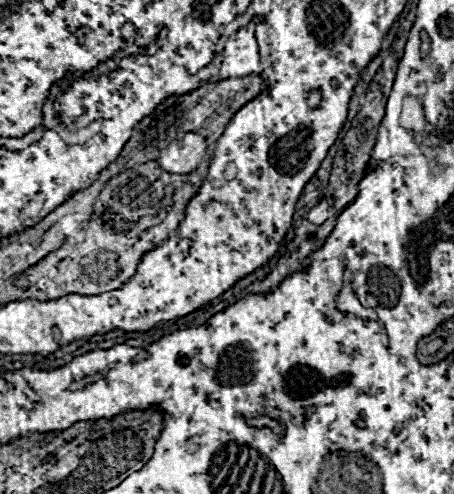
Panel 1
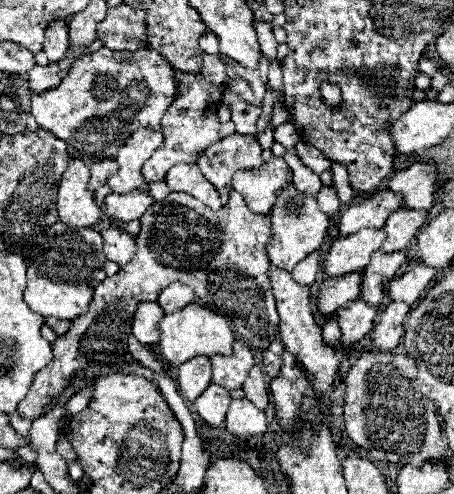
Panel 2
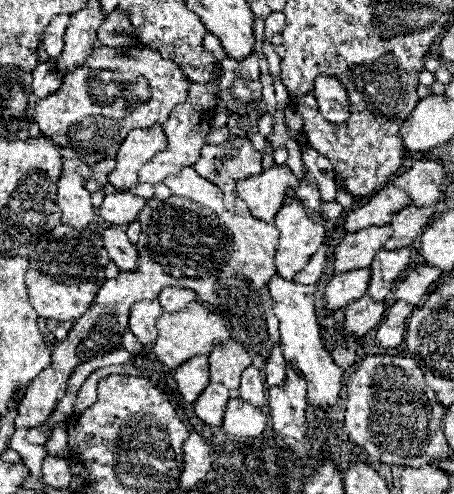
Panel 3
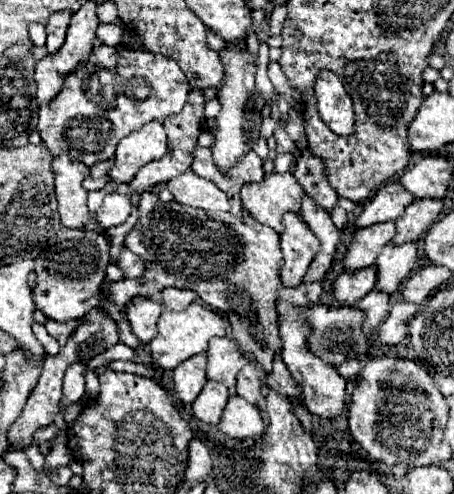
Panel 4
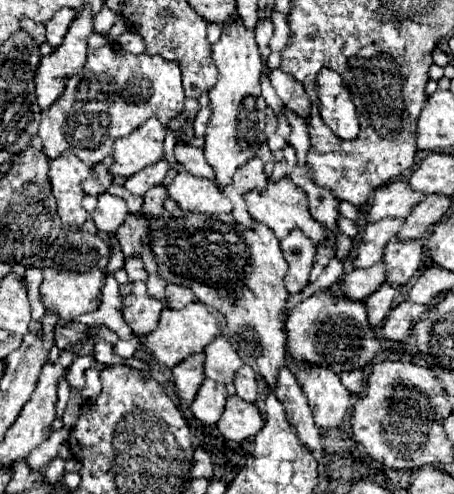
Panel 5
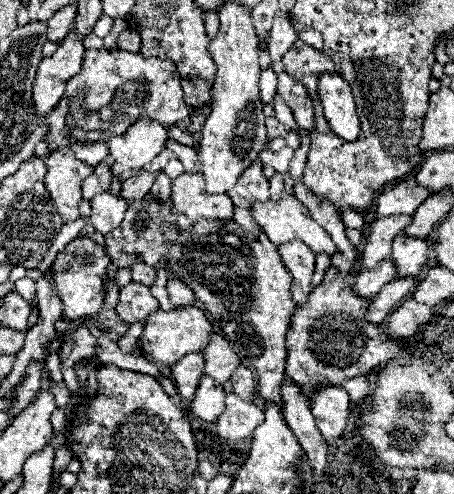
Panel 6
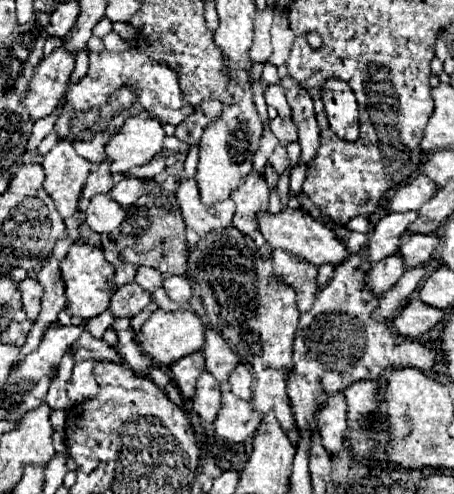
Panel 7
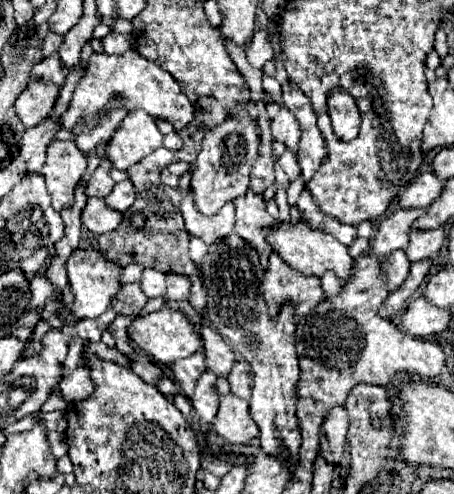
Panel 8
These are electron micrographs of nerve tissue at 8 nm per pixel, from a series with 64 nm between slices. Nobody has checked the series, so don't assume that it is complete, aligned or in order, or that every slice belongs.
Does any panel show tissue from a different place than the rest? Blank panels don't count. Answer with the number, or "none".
1

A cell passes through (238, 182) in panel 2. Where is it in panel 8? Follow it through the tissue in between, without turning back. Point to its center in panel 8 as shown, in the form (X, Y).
(311, 253)

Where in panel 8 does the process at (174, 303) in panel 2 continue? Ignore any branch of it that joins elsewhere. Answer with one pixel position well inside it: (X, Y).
(178, 289)

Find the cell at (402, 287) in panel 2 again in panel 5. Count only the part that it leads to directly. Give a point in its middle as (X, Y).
(436, 281)

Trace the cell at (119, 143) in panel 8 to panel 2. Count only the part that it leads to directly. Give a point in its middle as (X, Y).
(140, 147)

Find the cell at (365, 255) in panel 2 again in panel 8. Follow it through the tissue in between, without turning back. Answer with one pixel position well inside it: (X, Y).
(393, 235)

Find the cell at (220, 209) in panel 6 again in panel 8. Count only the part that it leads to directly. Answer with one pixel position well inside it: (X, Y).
(212, 230)

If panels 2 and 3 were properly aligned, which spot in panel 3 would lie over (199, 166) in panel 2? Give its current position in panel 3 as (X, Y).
(199, 166)

